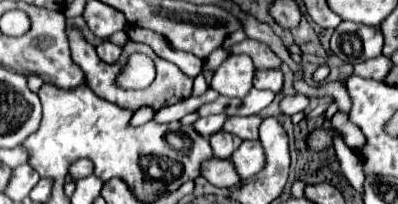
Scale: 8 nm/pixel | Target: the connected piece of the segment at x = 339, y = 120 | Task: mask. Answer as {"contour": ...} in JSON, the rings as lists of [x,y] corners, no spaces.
{"contour":[[[338,112],[334,118],[332,118],[332,122],[334,122],[334,126],[336,128],[340,128],[342,130],[342,134],[344,134],[344,142],[346,142],[346,146],[348,148],[360,148],[360,146],[366,146],[366,138],[364,138],[364,134],[360,132],[360,128],[358,126],[354,126],[350,120],[348,120],[348,116],[344,116],[342,112]]]}

